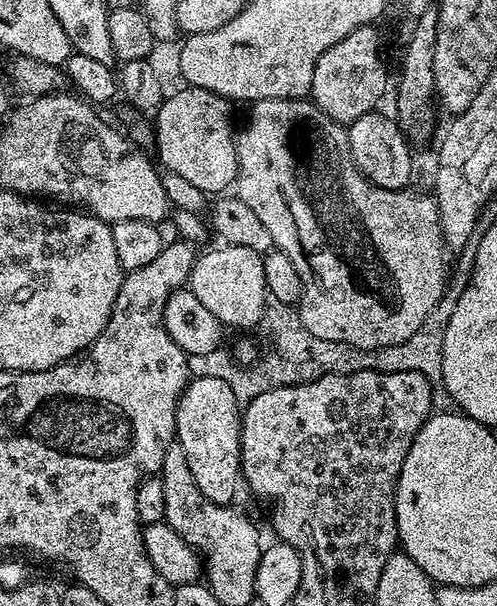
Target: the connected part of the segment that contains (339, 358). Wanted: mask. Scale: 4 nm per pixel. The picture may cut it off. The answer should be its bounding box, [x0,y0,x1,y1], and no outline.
[308,237,478,413]

